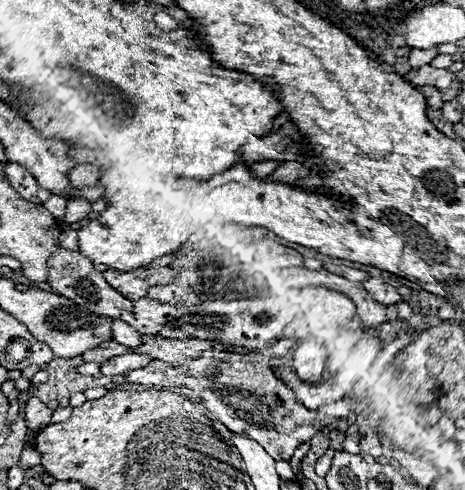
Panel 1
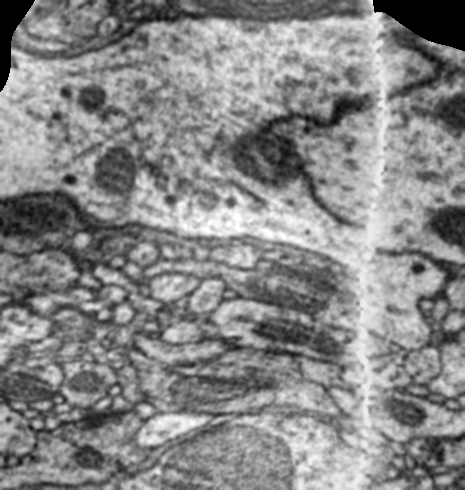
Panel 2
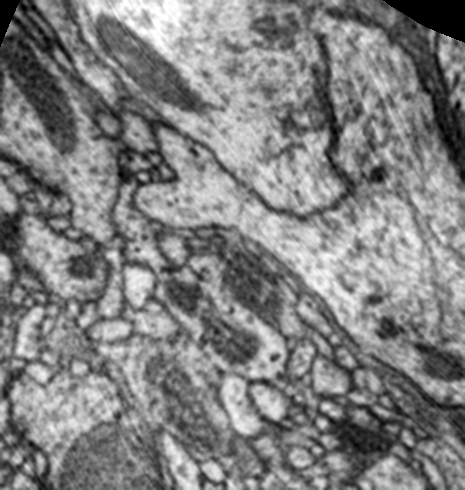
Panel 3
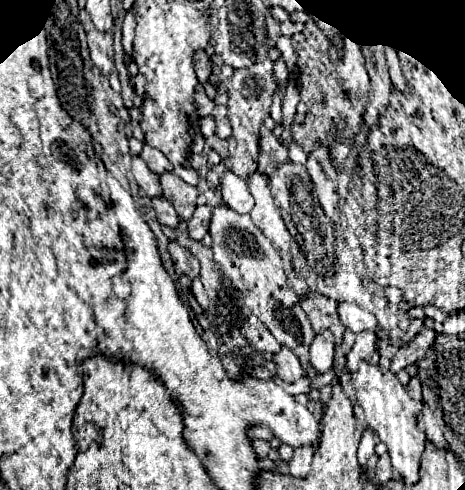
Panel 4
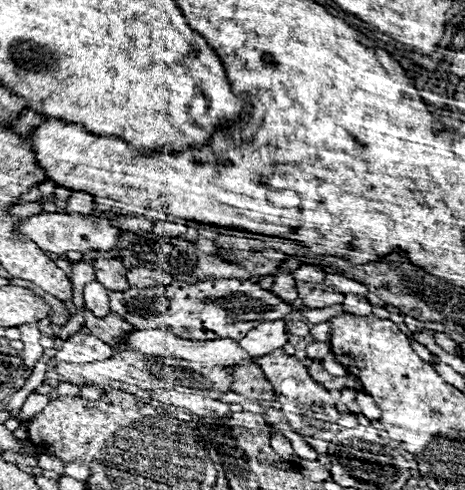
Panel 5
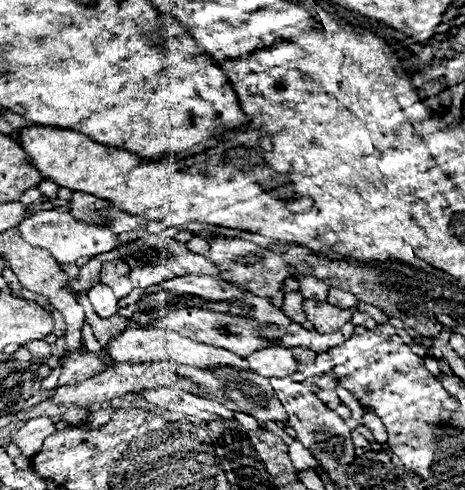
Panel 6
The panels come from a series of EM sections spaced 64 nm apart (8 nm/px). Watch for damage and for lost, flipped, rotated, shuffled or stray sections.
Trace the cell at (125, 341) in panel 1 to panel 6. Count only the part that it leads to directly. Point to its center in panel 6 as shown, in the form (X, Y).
(103, 301)

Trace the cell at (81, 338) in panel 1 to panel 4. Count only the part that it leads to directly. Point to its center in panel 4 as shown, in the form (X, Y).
(389, 410)

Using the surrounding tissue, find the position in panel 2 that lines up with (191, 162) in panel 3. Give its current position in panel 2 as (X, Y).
(416, 277)

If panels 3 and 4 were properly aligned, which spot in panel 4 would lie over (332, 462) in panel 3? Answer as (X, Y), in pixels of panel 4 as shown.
(202, 102)

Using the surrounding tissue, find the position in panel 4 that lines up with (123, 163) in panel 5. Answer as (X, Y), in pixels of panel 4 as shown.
(196, 420)

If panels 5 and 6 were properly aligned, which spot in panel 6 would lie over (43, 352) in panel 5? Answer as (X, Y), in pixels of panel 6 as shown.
(52, 375)

